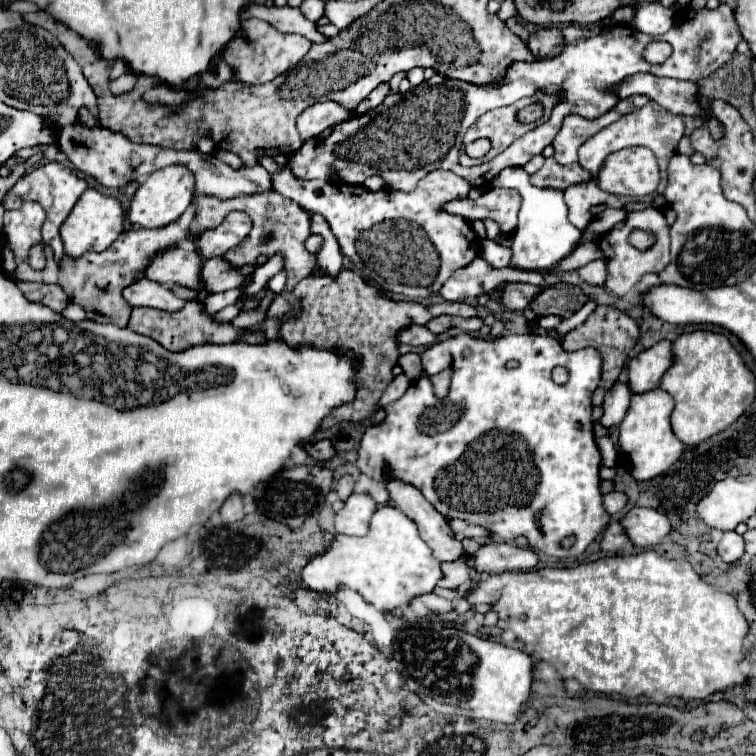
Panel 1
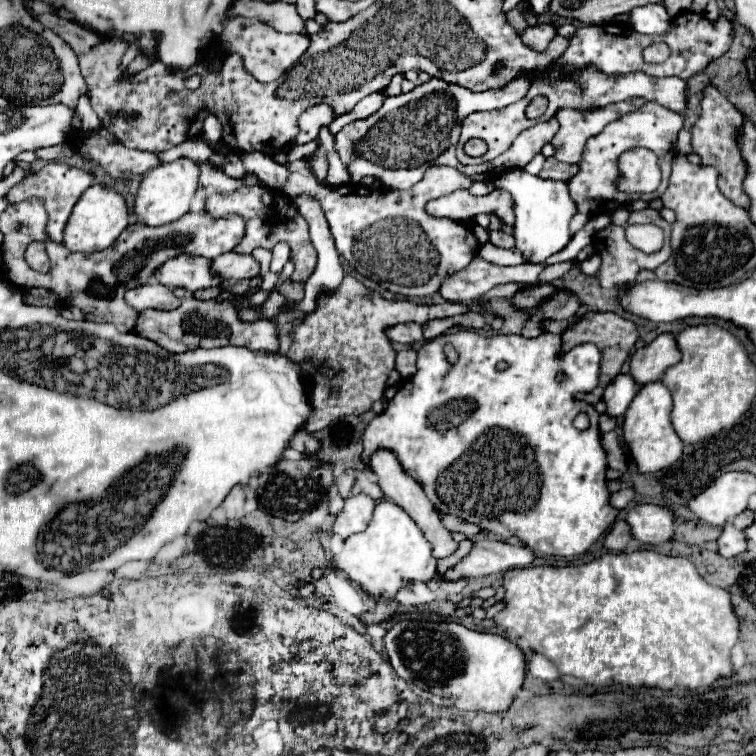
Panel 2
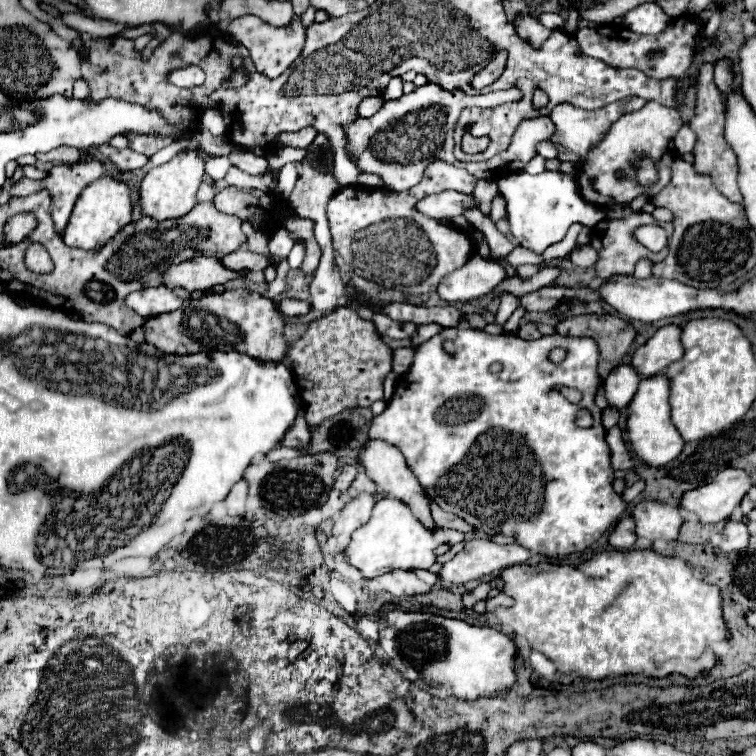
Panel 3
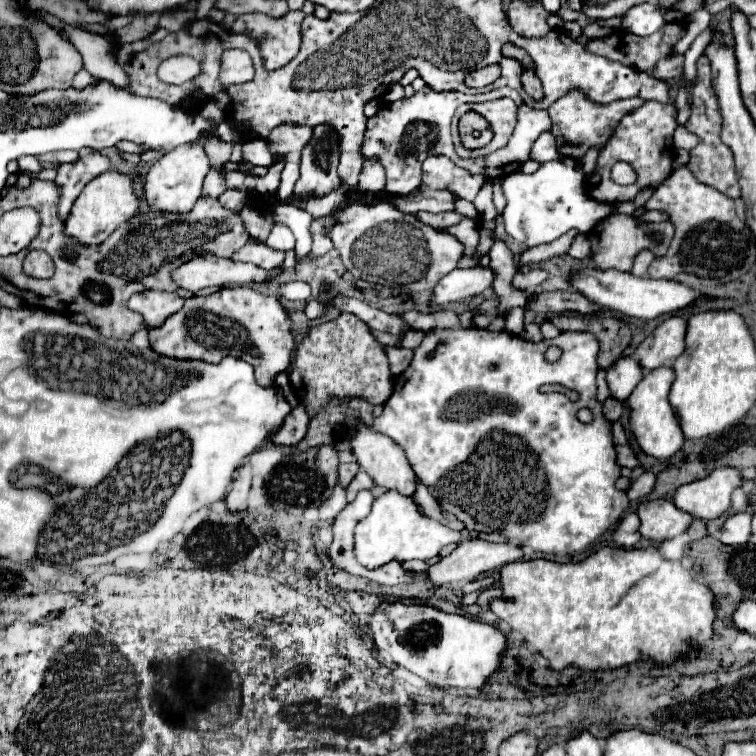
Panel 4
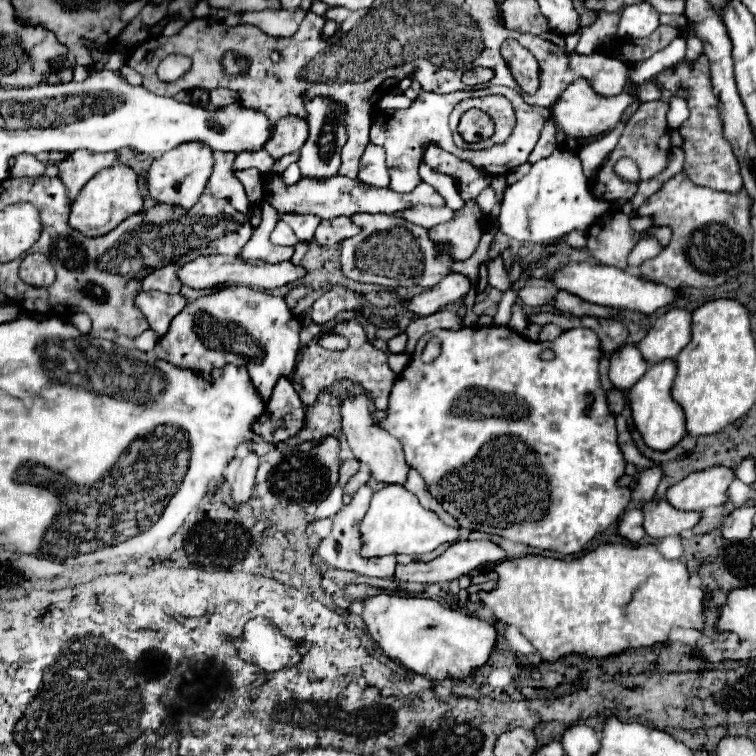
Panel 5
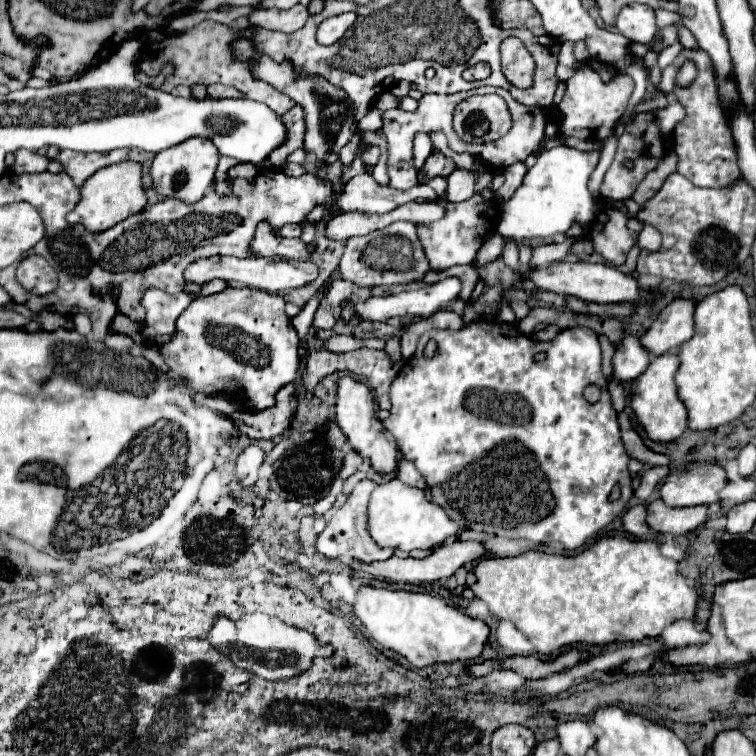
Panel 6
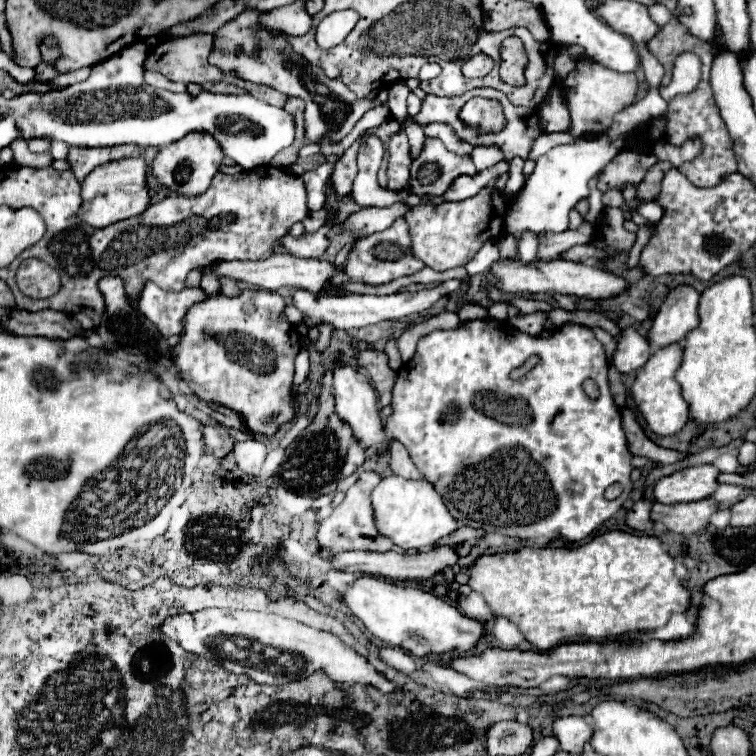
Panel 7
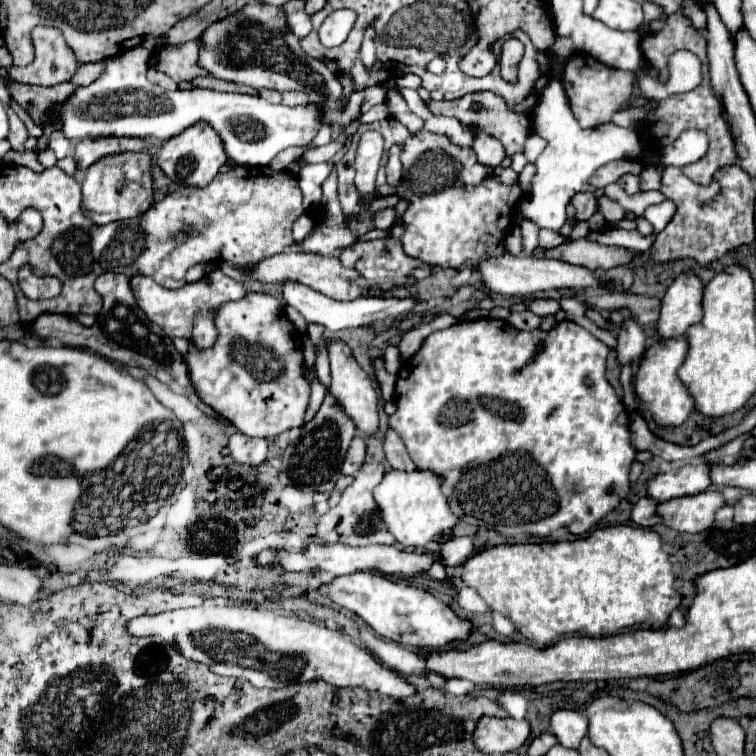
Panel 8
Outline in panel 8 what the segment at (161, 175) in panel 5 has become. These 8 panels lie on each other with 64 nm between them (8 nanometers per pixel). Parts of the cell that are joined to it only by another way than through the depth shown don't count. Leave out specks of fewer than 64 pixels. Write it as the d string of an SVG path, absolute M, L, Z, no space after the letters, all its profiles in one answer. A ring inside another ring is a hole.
M190 126L190 130L184 130L178 138L170 138L170 142L162 144L156 164L172 184L180 188L204 188L218 174L220 166L226 164L226 160L228 156L222 148L222 140L218 140L218 134L214 134L210 126Z

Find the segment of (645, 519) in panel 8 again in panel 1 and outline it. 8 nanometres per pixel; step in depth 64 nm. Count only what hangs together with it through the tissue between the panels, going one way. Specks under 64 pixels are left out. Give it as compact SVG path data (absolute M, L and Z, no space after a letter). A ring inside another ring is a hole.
M612 522L612 524L608 524L608 528L602 534L600 548L606 552L612 552L612 550L618 550L624 542L628 542L628 538L626 538L622 526L618 522Z

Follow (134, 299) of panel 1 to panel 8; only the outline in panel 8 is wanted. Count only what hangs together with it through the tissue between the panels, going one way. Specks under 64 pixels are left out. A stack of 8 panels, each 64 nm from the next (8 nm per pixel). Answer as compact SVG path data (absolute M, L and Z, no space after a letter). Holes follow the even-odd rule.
M220 270L212 272L210 284L202 278L194 284L184 284L178 290L162 288L152 278L138 276L138 278L132 278L132 290L136 296L138 308L144 314L148 314L148 318L152 322L156 322L164 330L164 334L168 334L172 338L174 336L178 336L178 338L190 338L192 336L200 348L212 346L216 342L216 336L218 336L208 310L212 306L220 306L222 302L228 302L228 300L240 300L246 294L238 282L234 282L232 278L226 278L226 274L222 274Z

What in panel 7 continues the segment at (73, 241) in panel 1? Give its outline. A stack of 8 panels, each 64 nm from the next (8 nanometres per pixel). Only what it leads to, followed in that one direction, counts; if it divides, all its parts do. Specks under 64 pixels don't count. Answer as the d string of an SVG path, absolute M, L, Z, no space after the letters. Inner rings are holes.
M126 158L122 162L108 162L106 166L98 166L98 170L92 170L84 178L82 204L76 218L94 228L106 228L114 222L142 214L148 204L150 196L146 188L146 162L142 158Z

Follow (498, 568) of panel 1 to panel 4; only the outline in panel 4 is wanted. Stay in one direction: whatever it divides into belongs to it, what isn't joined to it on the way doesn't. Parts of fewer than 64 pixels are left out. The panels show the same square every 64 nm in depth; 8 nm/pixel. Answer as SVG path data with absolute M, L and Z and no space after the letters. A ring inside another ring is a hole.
M464 540L458 544L458 548L448 558L430 566L428 578L434 584L472 582L484 572L498 570L522 558L524 558L524 552L512 544L494 544L486 540Z

